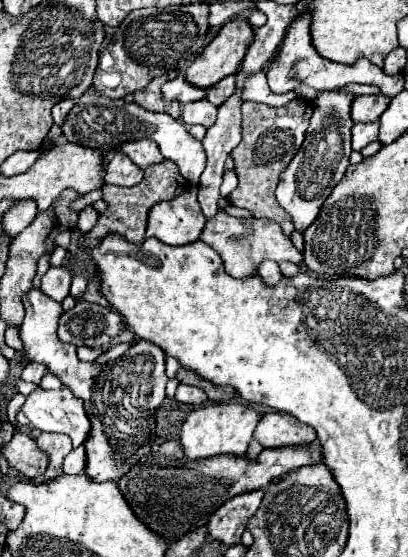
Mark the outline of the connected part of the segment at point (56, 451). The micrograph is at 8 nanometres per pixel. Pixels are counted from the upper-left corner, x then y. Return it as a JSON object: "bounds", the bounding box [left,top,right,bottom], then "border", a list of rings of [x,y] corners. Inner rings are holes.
{"bounds":[35,432,71,484],"border":[[[41,432],[39,438],[37,438],[37,446],[49,454],[49,468],[43,476],[37,476],[35,482],[41,484],[45,480],[51,480],[51,478],[57,478],[63,474],[61,470],[61,464],[63,464],[63,458],[71,452],[71,440],[65,436],[65,434],[49,434],[49,432]]]}

